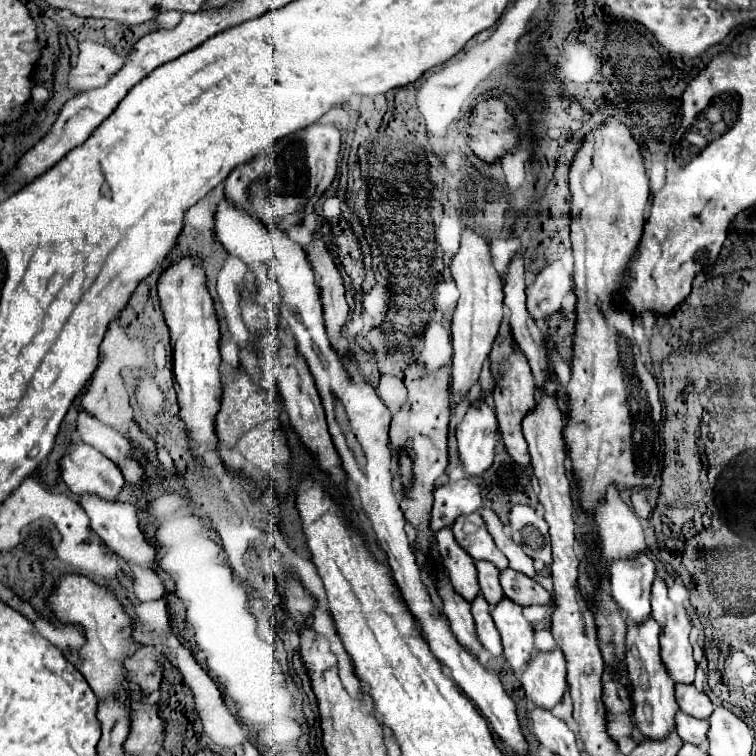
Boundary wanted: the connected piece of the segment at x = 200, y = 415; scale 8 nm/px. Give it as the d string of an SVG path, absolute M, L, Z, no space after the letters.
M181 256L171 262L159 276L157 296L171 334L175 390L181 406L181 418L191 436L193 454L203 454L207 448L217 448L215 414L221 398L221 354L219 354L219 322L213 308L213 298L205 284L205 266L199 256Z

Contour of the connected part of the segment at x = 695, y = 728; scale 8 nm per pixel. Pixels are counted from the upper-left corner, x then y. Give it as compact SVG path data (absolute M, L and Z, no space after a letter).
M677 712L675 724L677 724L677 734L683 738L683 742L707 748L707 720L691 718L683 712Z

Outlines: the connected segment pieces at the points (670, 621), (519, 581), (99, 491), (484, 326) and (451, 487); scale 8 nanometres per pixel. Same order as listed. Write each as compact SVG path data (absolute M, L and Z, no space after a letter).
M655 578L655 582L653 582L651 608L653 608L651 616L661 626L661 660L663 660L663 664L667 666L667 670L669 670L669 674L671 674L671 678L675 680L675 683L691 684L694 681L696 671L696 662L693 660L693 648L689 644L691 624L687 620L684 608L669 600L667 584L665 584L663 578Z
M507 568L501 572L499 580L501 580L505 596L519 606L533 606L533 604L549 604L551 602L551 594L537 580L523 576L521 572Z
M75 442L59 460L59 468L63 482L75 496L95 494L105 500L115 500L125 482L119 466L85 442Z
M475 230L461 232L459 252L451 262L451 276L461 292L459 304L453 314L453 368L451 368L451 394L455 402L463 400L463 392L471 392L471 388L479 380L479 372L483 362L491 352L491 344L497 336L499 322L503 318L503 290L501 280L493 268L491 246L485 236Z
M461 478L457 482L445 482L435 488L435 502L431 510L431 530L437 532L445 526L453 526L457 516L471 514L481 508L481 490L473 478Z

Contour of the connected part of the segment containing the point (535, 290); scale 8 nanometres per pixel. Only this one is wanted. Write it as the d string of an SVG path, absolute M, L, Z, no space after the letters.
M553 262L537 274L531 286L527 286L527 310L535 320L545 320L561 308L569 292L571 272L561 262Z

